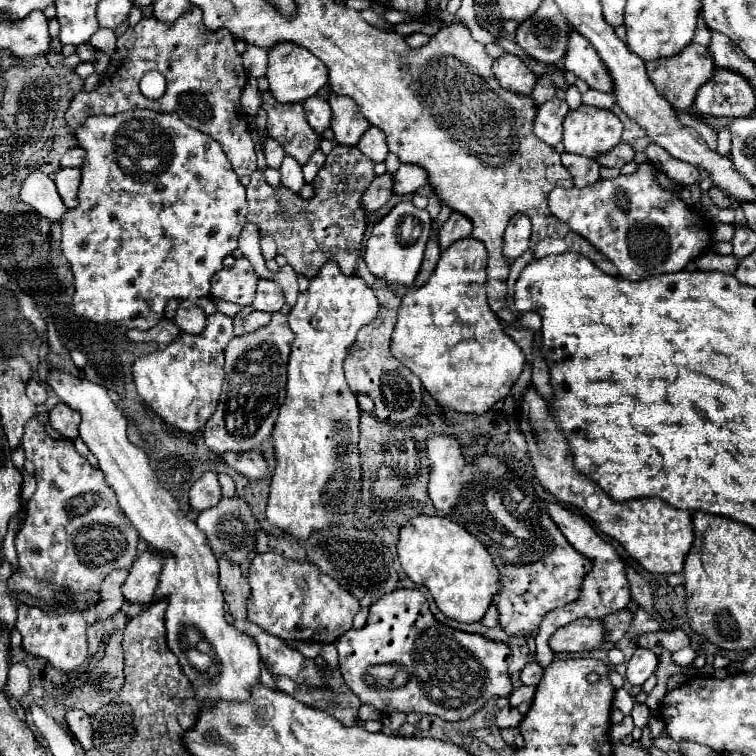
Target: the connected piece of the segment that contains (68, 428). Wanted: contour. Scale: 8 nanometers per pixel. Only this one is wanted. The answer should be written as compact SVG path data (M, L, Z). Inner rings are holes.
M57 403L51 411L49 411L49 423L55 431L59 431L63 437L67 439L75 439L79 435L77 427L79 427L79 413L73 411L71 407L67 407L65 403Z

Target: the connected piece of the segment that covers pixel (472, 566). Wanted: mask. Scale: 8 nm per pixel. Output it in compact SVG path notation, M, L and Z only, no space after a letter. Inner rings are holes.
M417 515L399 531L397 555L407 577L425 585L437 607L463 623L481 621L491 597L499 591L499 573L487 549L459 523L439 515Z

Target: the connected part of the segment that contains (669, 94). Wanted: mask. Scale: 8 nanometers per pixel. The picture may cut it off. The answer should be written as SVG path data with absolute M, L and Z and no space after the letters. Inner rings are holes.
M689 43L679 55L673 55L671 59L655 59L647 63L647 75L651 79L651 83L655 85L655 89L659 91L659 95L663 95L673 109L677 111L685 111L693 105L695 93L697 89L711 79L713 75L713 57L707 51L707 47L697 45L697 43Z

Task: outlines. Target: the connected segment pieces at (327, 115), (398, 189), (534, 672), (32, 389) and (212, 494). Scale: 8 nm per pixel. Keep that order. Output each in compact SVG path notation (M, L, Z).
M323 89L323 99L319 95L313 95L303 103L303 107L307 111L307 121L313 127L313 131L319 131L319 135L323 135L323 131L329 129L331 125L331 107L327 103L327 89Z
M403 163L393 177L397 177L393 189L395 189L395 193L399 193L399 195L415 193L419 187L427 185L427 173L423 173L421 167L407 165L407 163Z
M537 661L527 663L527 665L523 667L523 671L521 671L521 681L523 681L523 685L537 685L537 683L541 681L541 677L543 677L543 667L539 667Z
M31 379L31 381L27 383L27 397L29 397L33 403L45 403L45 399L47 399L45 387L43 387L39 381Z
M207 471L203 473L189 489L189 503L195 511L205 511L217 505L221 499L221 487L217 481L217 473Z

